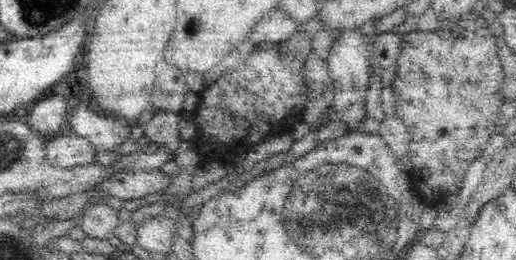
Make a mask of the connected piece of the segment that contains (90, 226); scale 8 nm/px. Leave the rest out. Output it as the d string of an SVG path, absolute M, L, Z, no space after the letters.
M96 204L83 214L80 226L89 237L108 240L124 216L109 206Z

